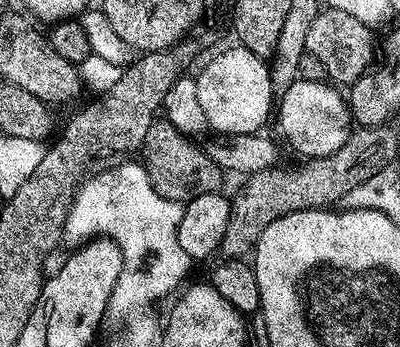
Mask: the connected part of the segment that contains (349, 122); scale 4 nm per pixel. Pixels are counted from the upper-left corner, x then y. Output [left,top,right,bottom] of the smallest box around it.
[279,79,354,158]

